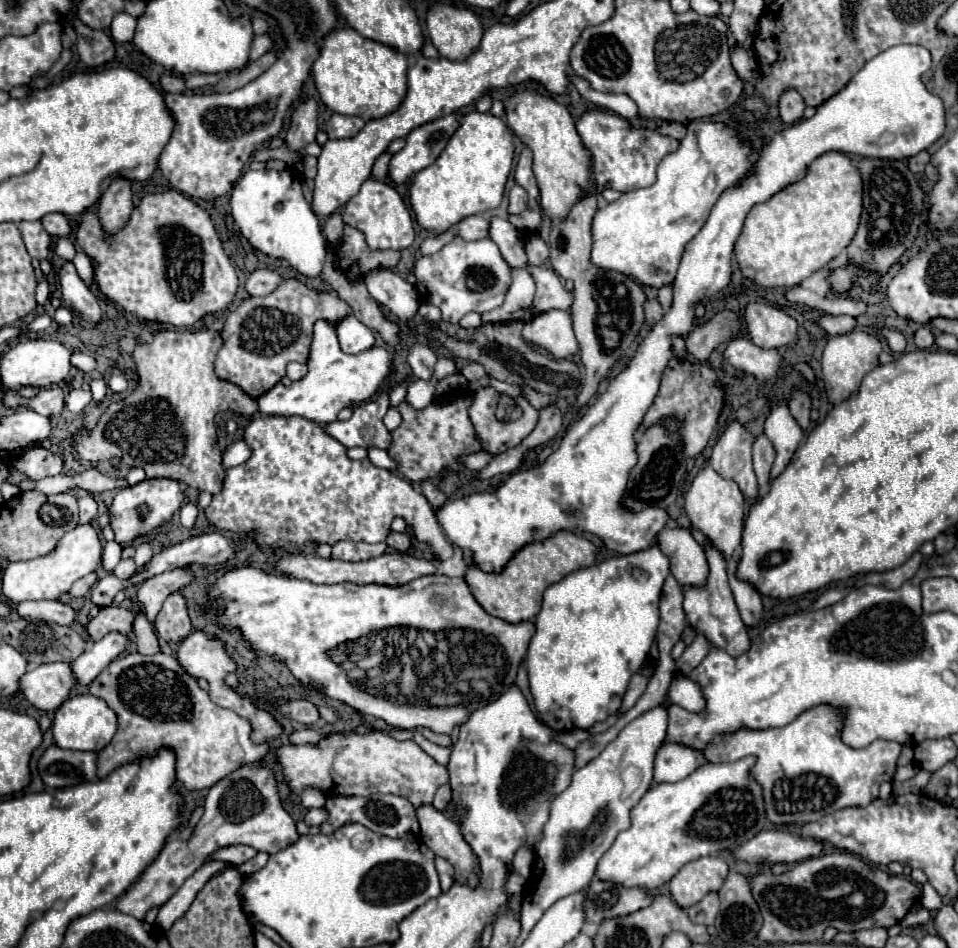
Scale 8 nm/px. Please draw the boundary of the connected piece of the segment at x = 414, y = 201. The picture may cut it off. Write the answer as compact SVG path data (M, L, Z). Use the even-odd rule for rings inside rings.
M478 110L464 114L458 130L452 134L436 162L414 176L410 186L410 206L416 214L416 222L424 230L444 232L466 216L496 208L504 196L512 158L512 132L502 118Z

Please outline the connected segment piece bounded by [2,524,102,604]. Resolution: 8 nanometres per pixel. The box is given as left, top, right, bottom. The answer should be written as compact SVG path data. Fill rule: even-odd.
M92 524L76 526L62 536L58 546L50 554L24 562L10 562L2 572L2 592L14 604L24 600L58 600L58 596L66 594L76 580L94 572L100 566L100 560L102 544L98 530Z

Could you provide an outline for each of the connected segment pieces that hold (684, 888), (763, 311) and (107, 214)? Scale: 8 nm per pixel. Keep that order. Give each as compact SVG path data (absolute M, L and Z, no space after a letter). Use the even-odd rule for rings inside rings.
M706 856L684 864L670 880L670 894L680 908L690 908L708 892L720 890L726 880L728 864L718 856Z
M762 302L746 304L744 320L752 342L762 348L788 346L798 334L798 324L790 314Z
M116 178L102 194L98 204L98 216L106 232L118 232L126 226L132 212L132 182L128 178Z

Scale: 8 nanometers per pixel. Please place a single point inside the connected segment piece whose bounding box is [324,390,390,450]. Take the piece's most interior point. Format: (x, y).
(365, 428)

